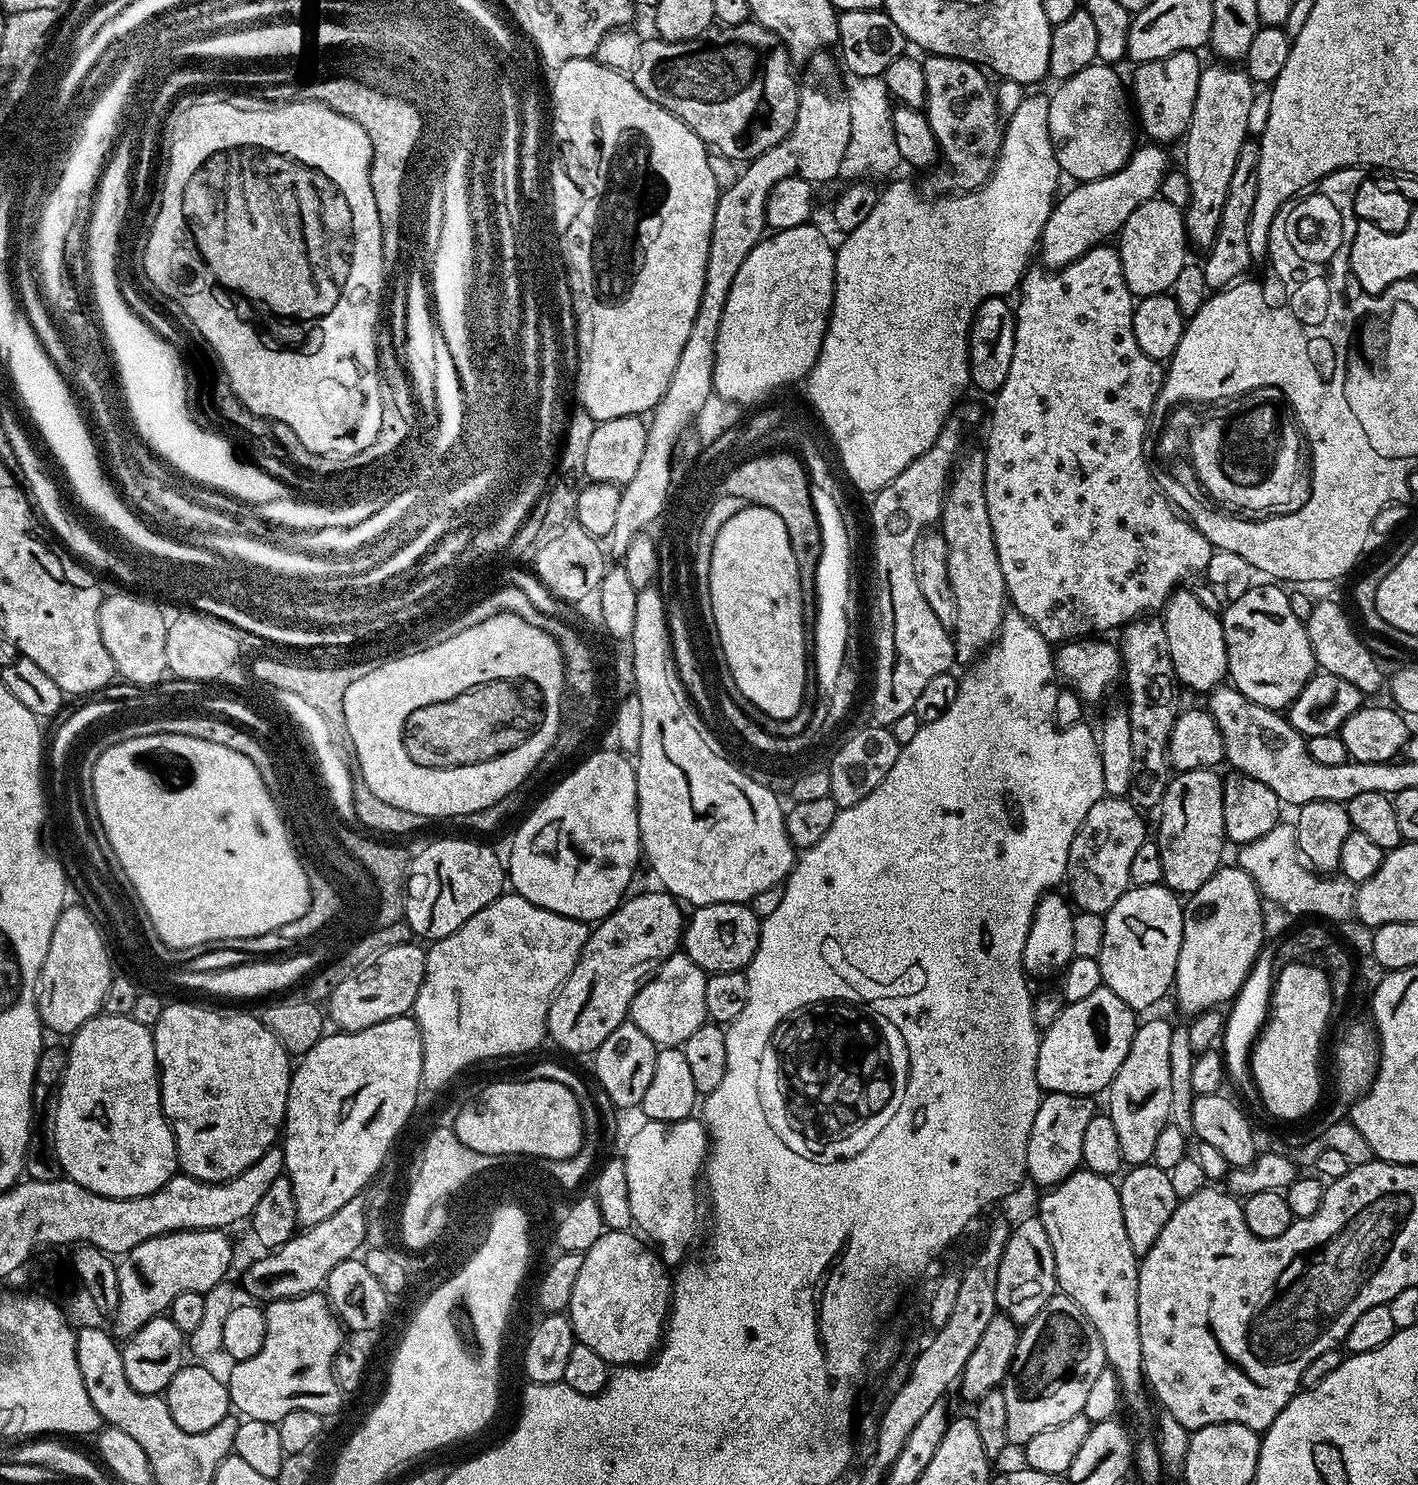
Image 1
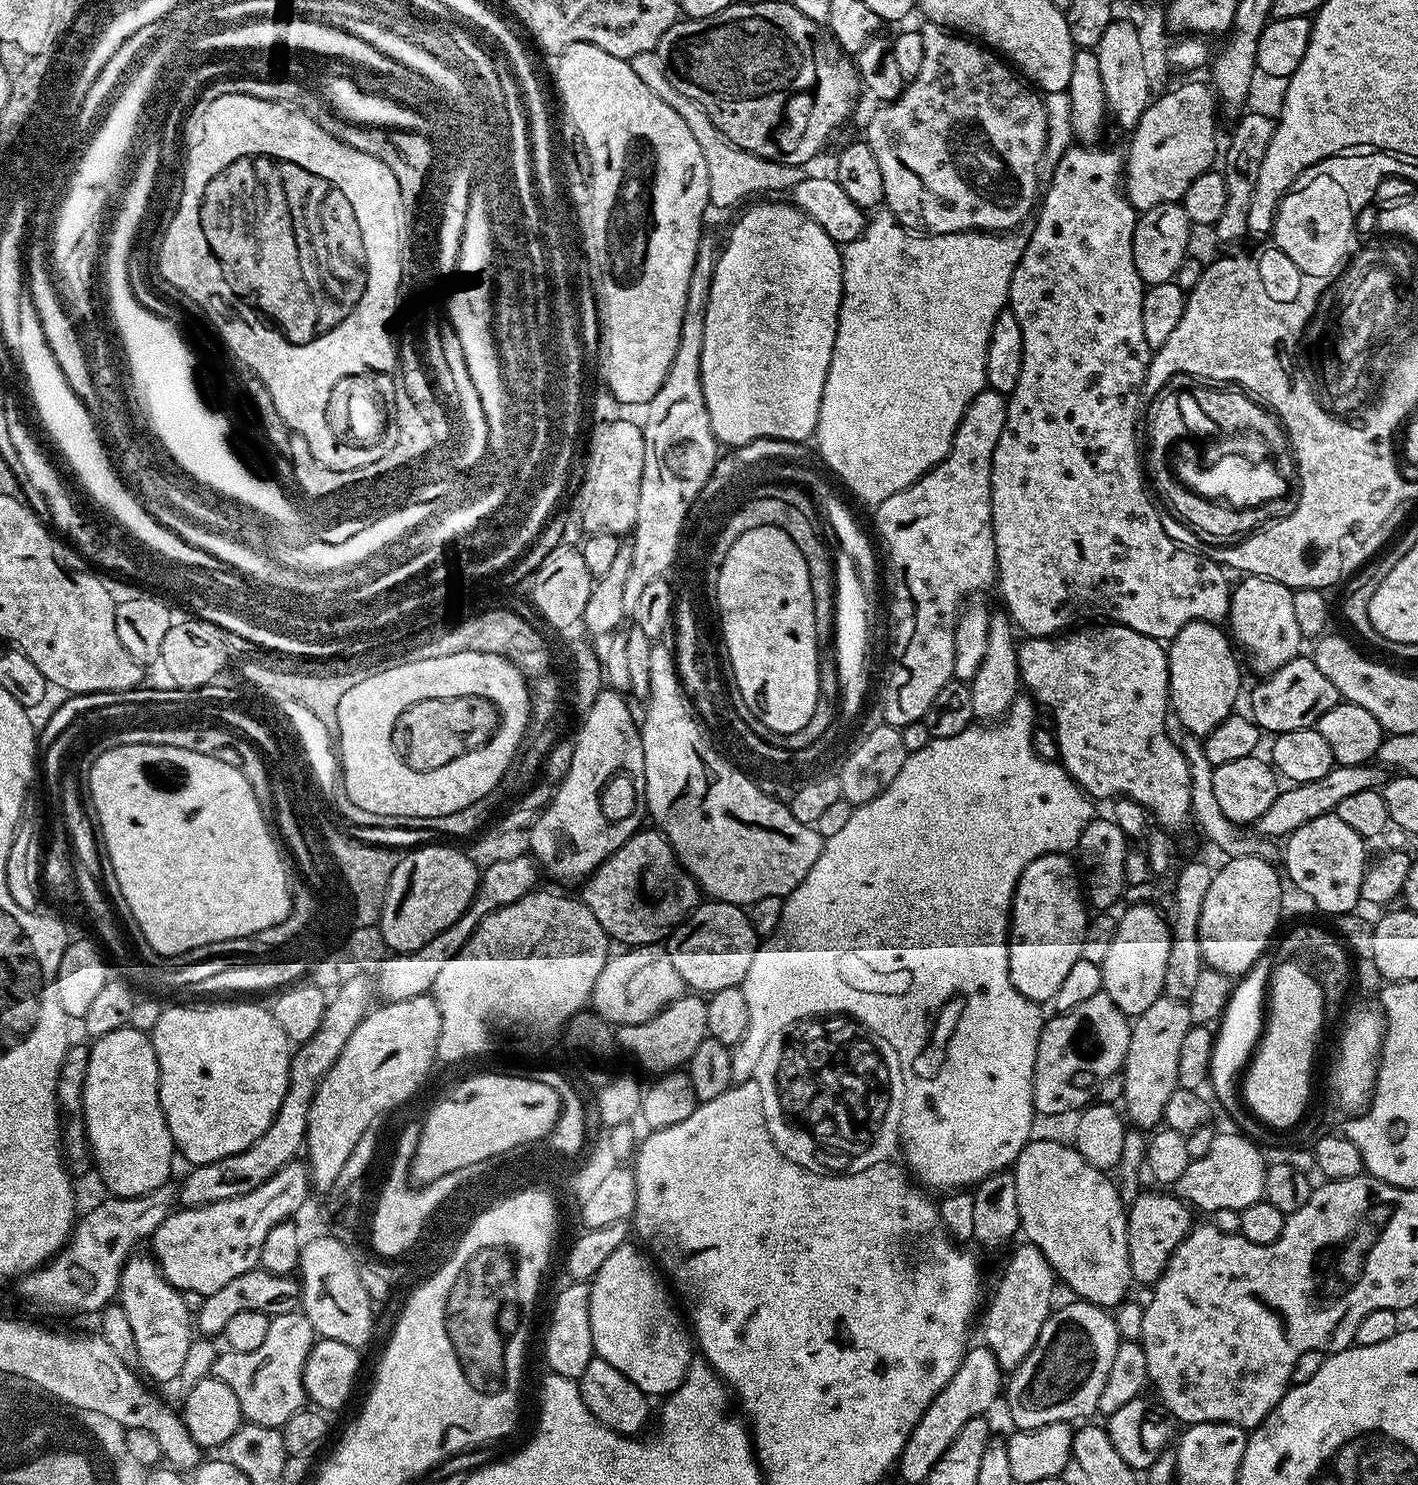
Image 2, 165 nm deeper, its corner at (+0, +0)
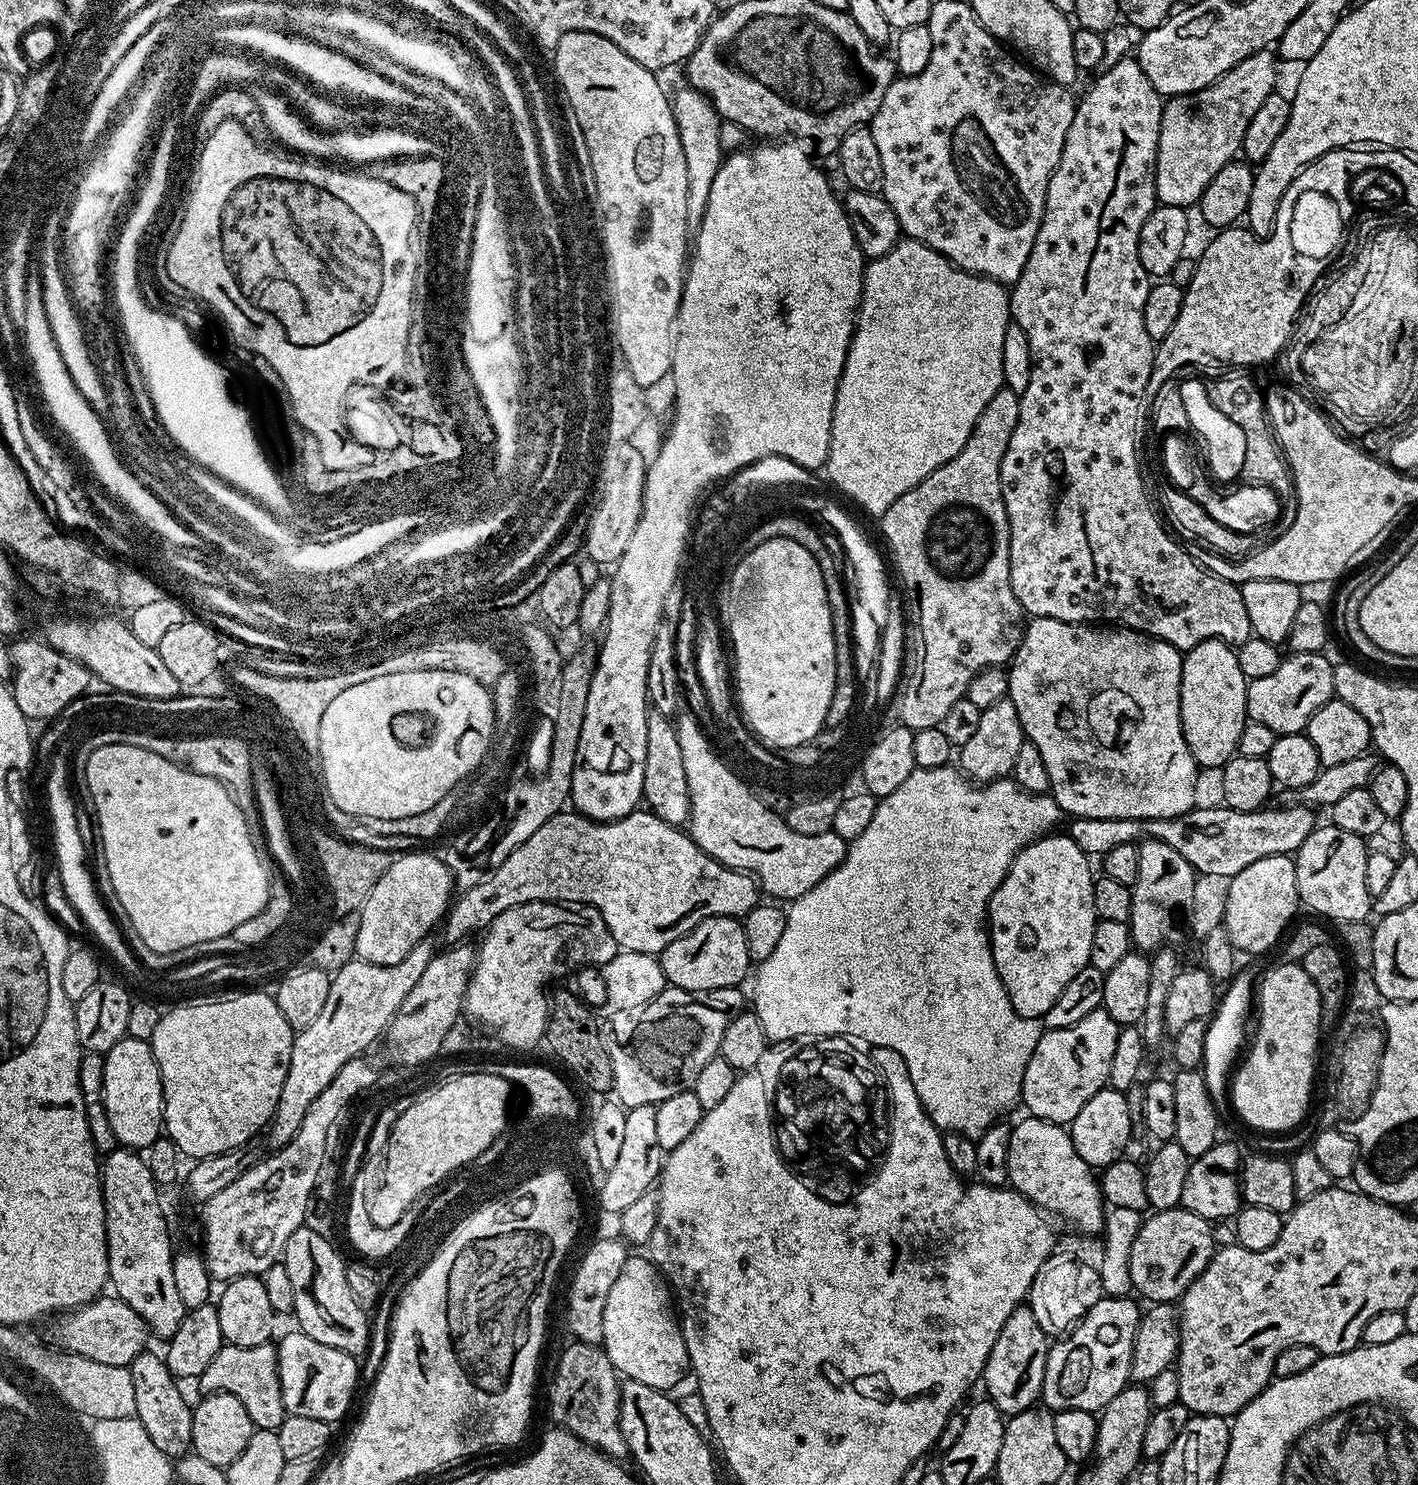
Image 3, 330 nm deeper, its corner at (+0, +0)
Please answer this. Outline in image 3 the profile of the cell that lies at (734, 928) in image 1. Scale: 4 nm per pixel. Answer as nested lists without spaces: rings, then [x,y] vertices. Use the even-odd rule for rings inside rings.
[[[711,916],[682,938],[670,942],[658,959],[664,971],[665,981],[671,987],[687,992],[709,992],[719,988],[735,988],[743,985],[744,975],[753,963],[746,950],[744,925],[734,916]]]

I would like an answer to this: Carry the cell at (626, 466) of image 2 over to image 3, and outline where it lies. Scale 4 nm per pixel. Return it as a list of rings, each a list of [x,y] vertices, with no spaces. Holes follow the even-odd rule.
[[[609,443],[598,460],[600,493],[596,496],[596,505],[588,512],[588,531],[584,533],[582,544],[586,556],[601,566],[615,565],[622,558],[626,546],[630,546],[630,538],[634,538],[640,515],[644,513],[644,484],[648,480],[648,464],[646,456],[644,460],[634,444]]]

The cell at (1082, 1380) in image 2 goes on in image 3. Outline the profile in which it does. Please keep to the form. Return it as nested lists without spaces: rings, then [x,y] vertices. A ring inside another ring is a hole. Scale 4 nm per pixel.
[[[1102,1298],[1083,1316],[1067,1336],[1057,1339],[1048,1349],[1046,1370],[1042,1378],[1040,1400],[1043,1407],[1062,1410],[1086,1410],[1093,1414],[1103,1410],[1116,1395],[1130,1384],[1130,1358],[1134,1350],[1134,1334],[1140,1325],[1142,1308],[1132,1298]]]

